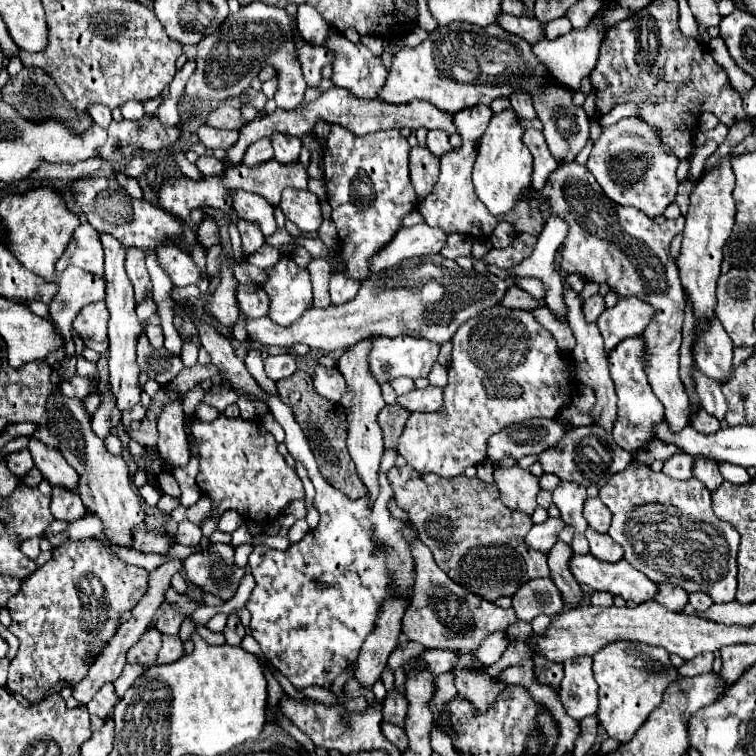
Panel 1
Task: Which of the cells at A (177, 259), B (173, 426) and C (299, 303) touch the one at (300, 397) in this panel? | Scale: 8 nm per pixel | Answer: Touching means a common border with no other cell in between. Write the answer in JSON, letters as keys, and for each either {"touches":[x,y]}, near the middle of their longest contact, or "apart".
{"A":"apart","B":"apart","C":"apart"}

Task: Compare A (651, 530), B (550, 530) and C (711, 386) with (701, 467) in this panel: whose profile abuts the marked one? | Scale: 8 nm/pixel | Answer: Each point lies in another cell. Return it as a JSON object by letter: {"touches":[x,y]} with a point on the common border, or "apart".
{"A":{"touches":[702,482]},"B":"apart","C":"apart"}

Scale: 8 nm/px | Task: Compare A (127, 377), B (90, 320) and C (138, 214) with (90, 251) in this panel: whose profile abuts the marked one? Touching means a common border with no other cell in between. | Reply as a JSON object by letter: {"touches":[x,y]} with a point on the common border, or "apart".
{"A":{"touches":[103,255]},"B":"apart","C":{"touches":[93,228]}}

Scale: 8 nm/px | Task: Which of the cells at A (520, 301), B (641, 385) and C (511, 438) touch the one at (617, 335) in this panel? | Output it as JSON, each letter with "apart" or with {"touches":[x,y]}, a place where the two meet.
{"A":"apart","B":{"touches":[624,340]},"C":"apart"}

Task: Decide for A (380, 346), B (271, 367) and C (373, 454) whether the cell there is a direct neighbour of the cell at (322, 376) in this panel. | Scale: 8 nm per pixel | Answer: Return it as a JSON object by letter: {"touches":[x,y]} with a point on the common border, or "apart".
{"A":"apart","B":"apart","C":{"touches":[345,381]}}

